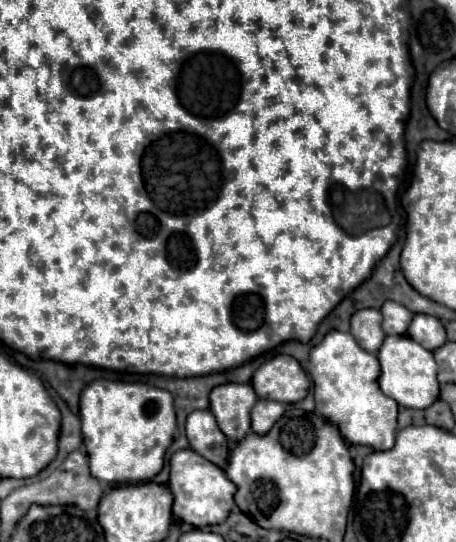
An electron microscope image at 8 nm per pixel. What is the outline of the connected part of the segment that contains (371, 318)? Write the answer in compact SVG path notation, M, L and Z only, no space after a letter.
M375 308L355 312L351 318L351 334L363 350L375 354L385 338L385 332L381 332L381 312Z

